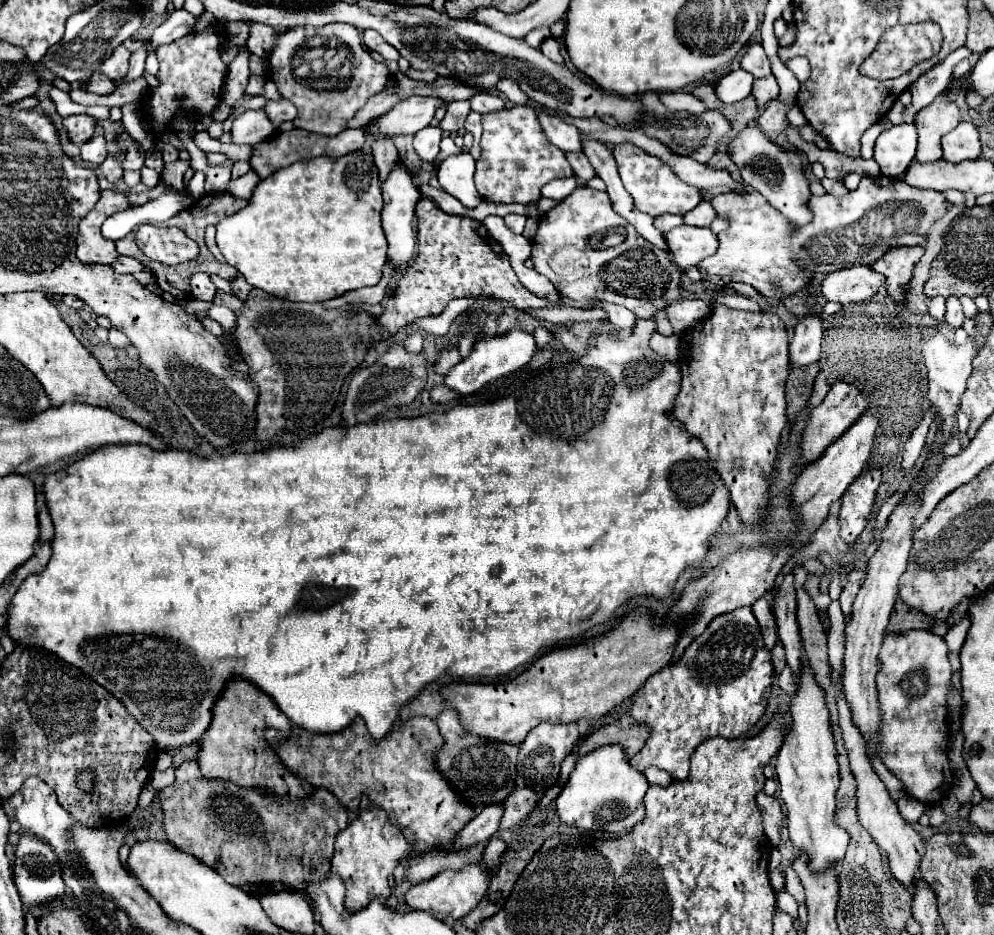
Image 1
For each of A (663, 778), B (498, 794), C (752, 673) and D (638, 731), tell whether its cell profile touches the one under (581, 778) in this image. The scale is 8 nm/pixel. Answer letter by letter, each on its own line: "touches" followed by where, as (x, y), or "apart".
A: touches (646, 778)
B: apart
C: touches (633, 767)
D: touches (607, 745)

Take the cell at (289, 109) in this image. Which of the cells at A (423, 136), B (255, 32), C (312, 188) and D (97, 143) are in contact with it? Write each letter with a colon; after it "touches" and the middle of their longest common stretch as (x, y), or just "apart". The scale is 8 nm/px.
A: apart
B: apart
C: apart
D: apart

